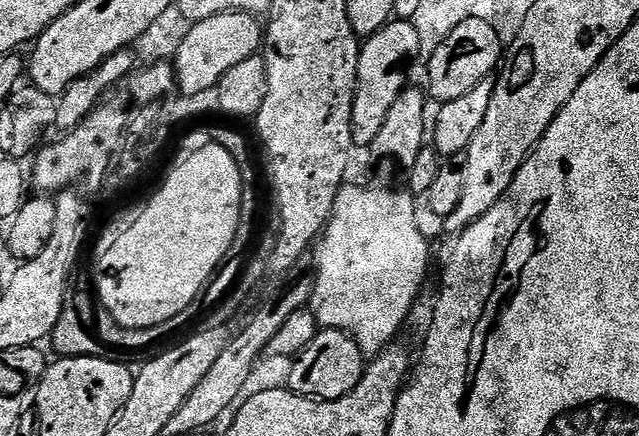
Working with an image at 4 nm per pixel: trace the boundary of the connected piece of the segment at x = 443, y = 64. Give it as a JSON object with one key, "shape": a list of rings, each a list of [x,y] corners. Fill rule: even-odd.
{"shape":[[[480,19],[458,20],[448,31],[445,41],[433,53],[433,57],[426,60],[427,83],[426,90],[436,104],[442,105],[449,101],[457,101],[457,97],[465,97],[469,89],[481,85],[481,81],[492,78],[500,66],[505,55],[505,45],[497,37],[497,29],[489,25],[489,21]]]}

